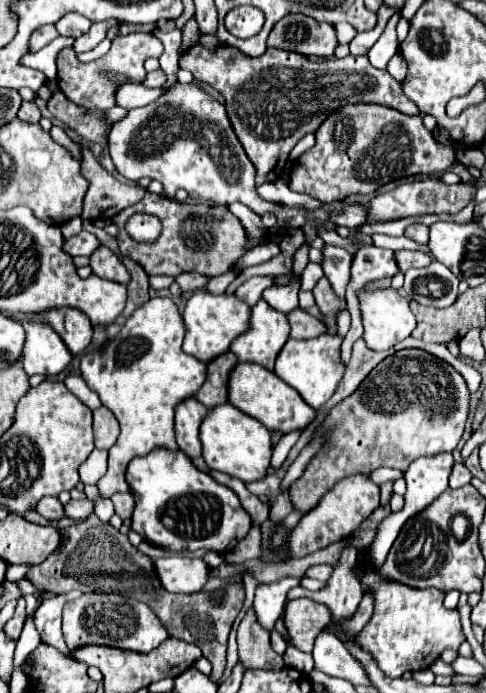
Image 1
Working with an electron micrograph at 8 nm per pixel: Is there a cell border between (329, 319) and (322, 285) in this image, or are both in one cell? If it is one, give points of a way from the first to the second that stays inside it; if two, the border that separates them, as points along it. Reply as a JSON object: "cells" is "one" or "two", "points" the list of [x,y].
{"cells":"one","points":[[330,302]]}

